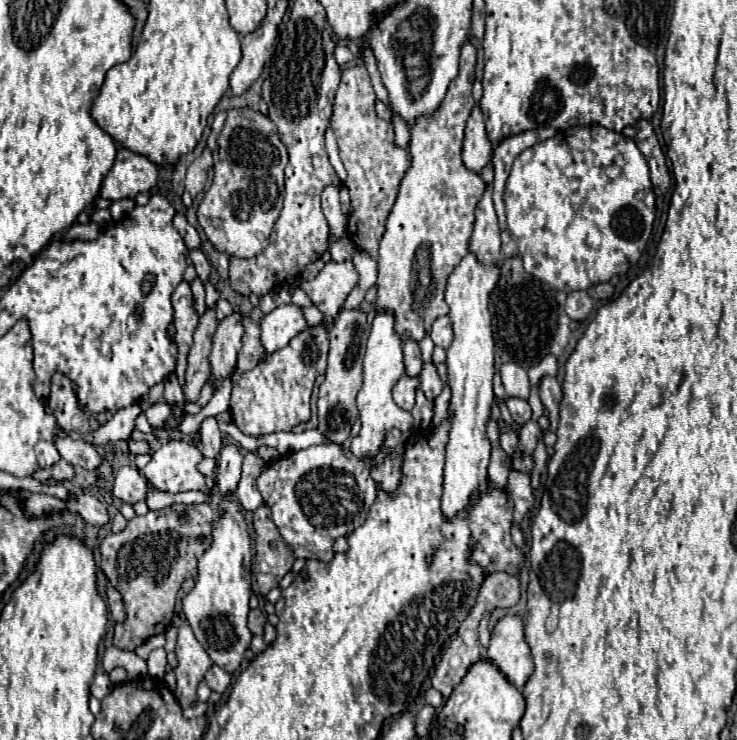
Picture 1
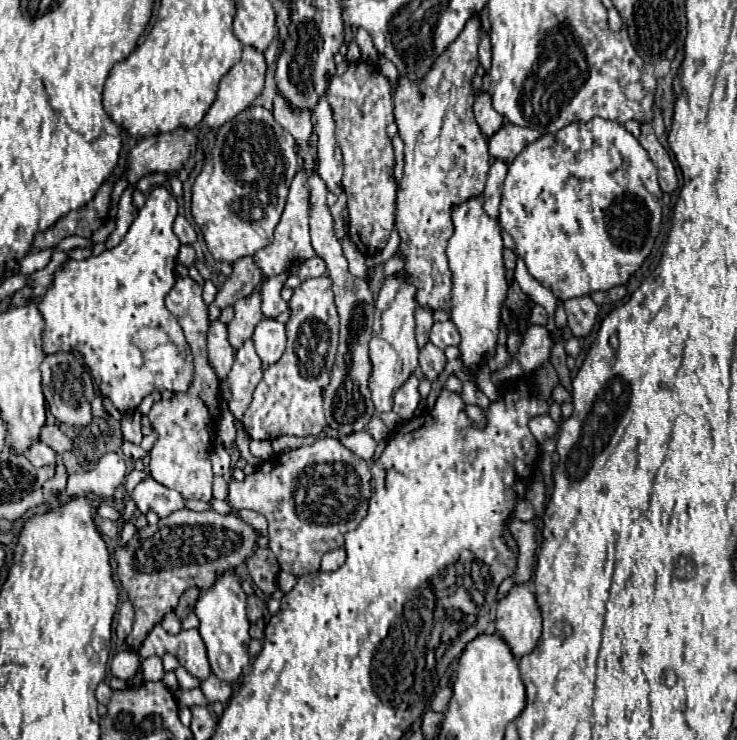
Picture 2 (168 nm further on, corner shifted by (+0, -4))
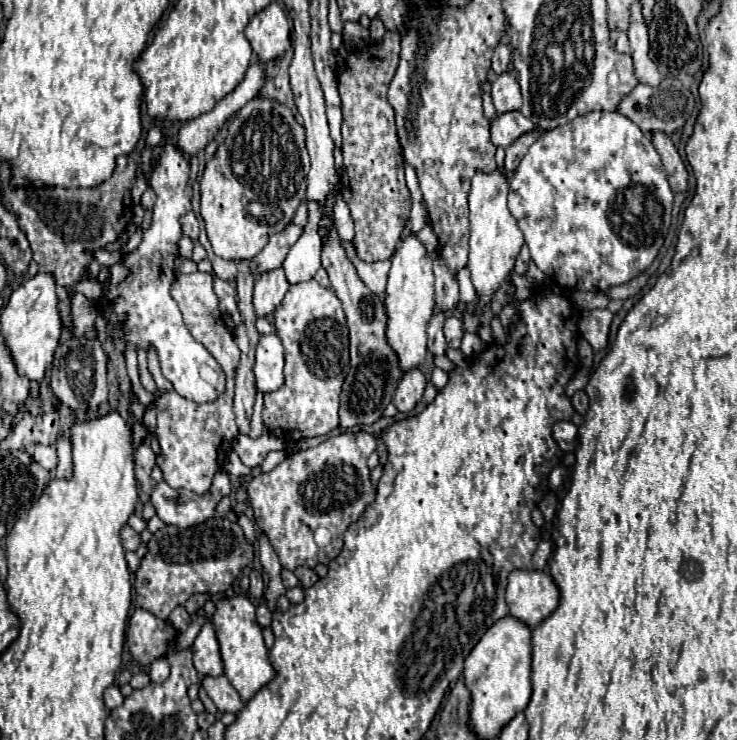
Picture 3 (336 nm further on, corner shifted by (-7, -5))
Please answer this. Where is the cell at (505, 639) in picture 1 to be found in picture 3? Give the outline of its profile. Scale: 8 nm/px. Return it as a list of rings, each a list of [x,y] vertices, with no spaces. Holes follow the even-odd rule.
[[[515,569],[507,577],[507,607],[513,617],[535,627],[549,617],[559,603],[559,587],[553,577],[537,569]]]

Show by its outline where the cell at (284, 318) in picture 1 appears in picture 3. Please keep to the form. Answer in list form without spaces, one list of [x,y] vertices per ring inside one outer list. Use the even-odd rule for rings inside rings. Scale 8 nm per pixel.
[[[275,333],[261,335],[255,351],[255,387],[259,393],[273,393],[283,385],[283,345]]]

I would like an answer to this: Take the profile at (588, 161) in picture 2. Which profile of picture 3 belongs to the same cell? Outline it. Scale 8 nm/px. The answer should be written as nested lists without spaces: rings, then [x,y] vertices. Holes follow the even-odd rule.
[[[591,111],[591,113],[575,117],[571,123],[565,123],[563,127],[545,131],[529,147],[529,153],[519,163],[519,167],[511,179],[511,189],[509,189],[509,211],[519,221],[519,229],[523,231],[525,243],[531,251],[531,259],[551,281],[555,281],[557,285],[561,285],[569,291],[605,291],[609,287],[623,285],[629,279],[643,273],[653,263],[653,259],[657,257],[657,253],[665,241],[665,235],[671,225],[671,207],[673,207],[673,191],[669,187],[659,153],[655,151],[653,143],[641,133],[641,129],[631,119],[627,119],[625,115],[621,115],[617,111]]]

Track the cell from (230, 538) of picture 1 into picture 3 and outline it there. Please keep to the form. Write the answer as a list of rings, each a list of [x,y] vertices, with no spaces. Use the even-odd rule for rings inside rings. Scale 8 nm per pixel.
[[[237,595],[233,599],[223,599],[217,603],[213,625],[217,631],[219,645],[221,645],[225,677],[231,681],[241,701],[247,703],[263,685],[267,685],[275,677],[275,669],[269,661],[269,653],[267,653],[267,647],[261,635],[261,627],[255,621],[255,605],[243,595]]]

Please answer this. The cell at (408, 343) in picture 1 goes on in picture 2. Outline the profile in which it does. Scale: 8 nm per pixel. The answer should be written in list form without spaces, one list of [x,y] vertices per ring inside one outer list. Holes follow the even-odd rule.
[[[416,310],[416,342],[418,348],[424,348],[428,342],[428,334],[432,328],[434,320],[432,320],[432,310]]]

